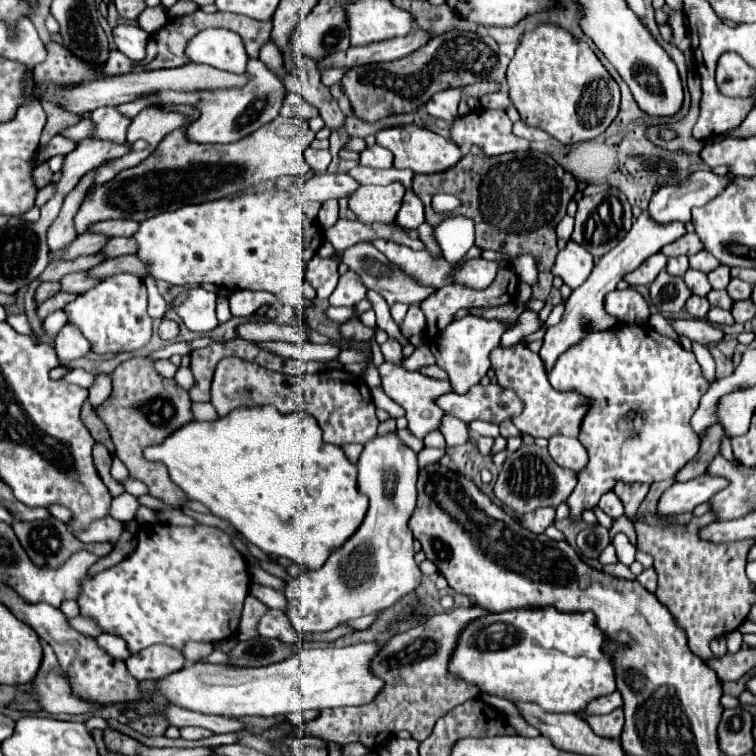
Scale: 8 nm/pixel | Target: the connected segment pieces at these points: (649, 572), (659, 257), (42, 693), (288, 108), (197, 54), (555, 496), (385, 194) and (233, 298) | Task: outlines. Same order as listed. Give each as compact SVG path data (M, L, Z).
M653 567L649 569L643 569L643 573L637 577L637 581L651 593L655 593L655 587L657 587L657 571Z
M663 253L651 255L635 271L631 271L629 275L625 275L625 281L629 285L649 285L659 275L659 271L665 267L665 263L667 263L667 257Z
M41 641L43 645L43 663L41 669L35 677L35 687L37 687L37 697L39 697L39 705L53 715L59 713L95 713L101 707L97 707L97 703L91 703L87 699L79 699L69 683L69 677L61 677L63 671L57 663L57 657L53 653L53 649Z
M287 93L283 99L283 107L281 107L281 115L283 117L301 117L301 119L311 119L315 115L319 115L319 111L305 103L305 99L301 99L301 95L297 93Z
M205 29L185 49L193 63L207 63L223 71L245 73L249 55L243 39L229 29Z
M521 445L515 453L509 453L501 471L499 479L495 483L495 497L503 501L509 509L513 509L517 515L525 515L529 511L535 511L537 507L557 507L559 503L567 501L571 491L577 485L577 475L569 469L559 467L547 449L537 445Z
M391 183L385 187L379 185L361 185L351 197L349 207L355 211L357 219L365 223L391 223L401 207L405 187L401 183Z
M247 289L229 293L229 307L235 317L251 317L265 303L275 303L275 295L267 291L247 291Z

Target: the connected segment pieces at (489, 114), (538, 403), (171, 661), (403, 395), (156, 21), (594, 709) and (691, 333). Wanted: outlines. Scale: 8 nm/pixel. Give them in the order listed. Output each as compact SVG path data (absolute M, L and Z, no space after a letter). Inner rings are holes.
M479 109L465 117L457 117L449 127L449 141L457 147L477 145L487 157L529 151L529 141L511 133L507 113L497 109Z
M519 341L511 347L499 345L491 353L491 369L495 371L497 383L501 387L507 387L517 393L517 397L523 401L523 411L519 415L513 415L511 421L519 431L525 431L533 437L549 439L555 433L567 435L567 437L579 437L581 423L589 411L589 399L577 391L557 391L551 387L545 371L545 363L539 353L531 351L525 341Z
M147 647L145 651L139 651L137 655L131 655L125 661L129 673L135 679L159 679L165 677L185 665L183 653L173 651L173 647Z
M385 361L381 367L379 367L379 377L381 377L381 387L383 391L395 401L399 403L403 409L405 409L405 417L407 417L407 429L411 431L413 437L417 439L423 439L429 431L437 429L439 427L439 421L441 421L441 415L443 411L435 405L435 397L437 395L443 395L443 393L449 393L451 387L447 381L441 381L441 379L433 379L433 377L425 377L421 375L419 371L407 371L395 363L389 363Z
M163 5L159 7L153 7L153 9L145 9L141 15L139 15L139 27L145 29L149 35L153 35L155 31L159 31L161 27L165 27L165 23L169 21L167 17L167 9Z
M619 691L611 693L611 695L601 695L597 699L593 699L591 703L587 703L587 707L583 709L583 715L603 715L603 713L609 713L617 707L621 707L623 701L621 701L621 695Z
M671 319L671 327L677 335L687 337L689 341L697 341L701 345L719 343L725 335L707 319Z

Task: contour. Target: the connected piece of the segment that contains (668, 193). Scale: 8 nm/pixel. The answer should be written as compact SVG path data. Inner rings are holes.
M709 167L699 169L689 175L679 185L665 185L657 193L653 193L651 203L647 207L647 215L663 225L663 223L673 223L673 221L689 221L691 219L691 209L709 203L729 183L733 183L737 175L725 173L717 175Z

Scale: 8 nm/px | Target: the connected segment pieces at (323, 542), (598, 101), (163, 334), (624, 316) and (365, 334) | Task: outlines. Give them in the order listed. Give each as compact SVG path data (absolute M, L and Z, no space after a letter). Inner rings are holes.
M243 405L209 423L185 423L163 443L145 447L143 455L149 461L165 463L173 483L177 483L189 499L203 503L213 515L229 519L249 543L267 555L287 557L309 569L321 567L331 549L353 535L367 511L367 497L357 491L357 467L343 455L339 445L321 439L321 427L305 411L281 415L273 405Z
M537 25L533 31L527 31L523 35L507 67L507 84L509 97L519 111L521 121L547 131L551 137L565 145L595 139L613 123L619 113L619 85L615 83L615 79L601 65L601 61L585 41L579 41L569 31L557 25Z
M163 317L161 325L159 325L159 337L161 337L161 339L165 339L165 341L175 341L177 335L179 335L179 331L181 331L181 329L179 329L179 323L177 323L177 321Z
M615 289L615 291L611 291L605 297L605 311L611 317L617 317L619 321L637 323L637 325L643 319L649 317L649 305L635 289L625 289L625 291Z
M353 319L353 321L347 321L341 325L341 335L357 339L357 341L369 341L369 339L373 339L373 329L365 327L359 319Z

